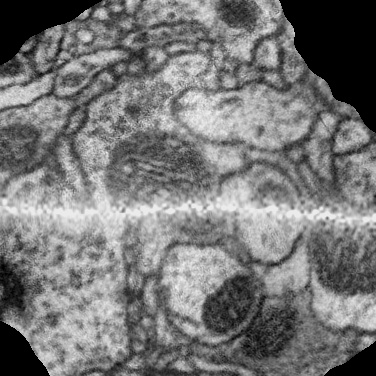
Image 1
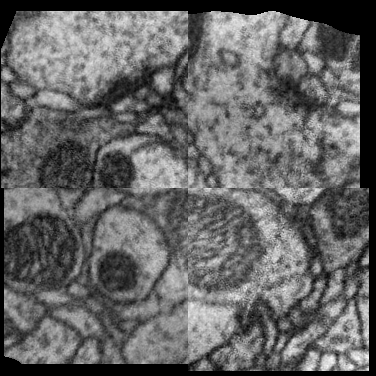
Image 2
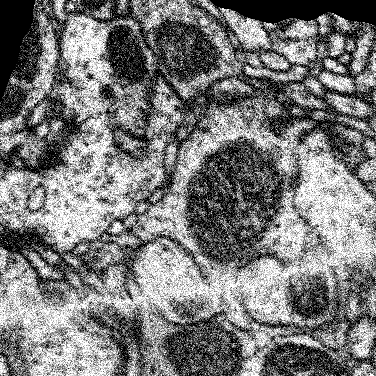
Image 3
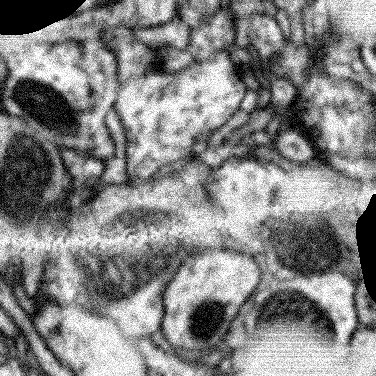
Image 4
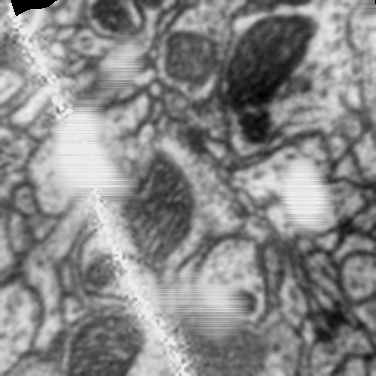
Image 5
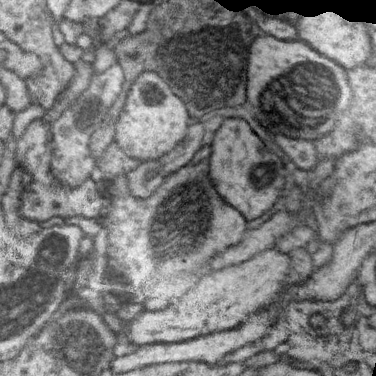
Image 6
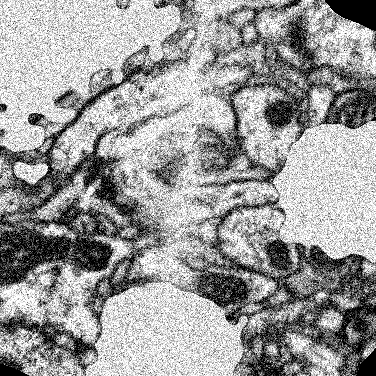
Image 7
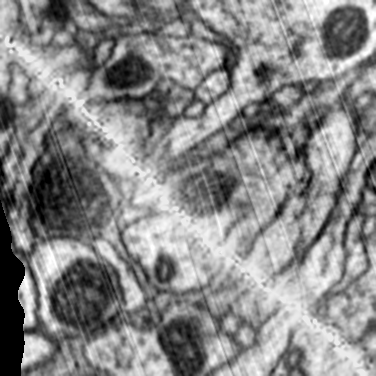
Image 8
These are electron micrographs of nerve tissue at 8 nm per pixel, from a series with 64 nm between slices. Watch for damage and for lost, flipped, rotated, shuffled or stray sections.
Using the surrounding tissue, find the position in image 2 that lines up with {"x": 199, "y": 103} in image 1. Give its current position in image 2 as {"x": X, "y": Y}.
{"x": 213, "y": 334}

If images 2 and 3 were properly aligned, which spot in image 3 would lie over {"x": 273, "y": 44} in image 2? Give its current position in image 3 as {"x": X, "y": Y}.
{"x": 13, "y": 162}

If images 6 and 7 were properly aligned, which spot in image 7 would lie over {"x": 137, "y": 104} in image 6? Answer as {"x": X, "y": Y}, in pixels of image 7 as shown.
{"x": 259, "y": 253}

